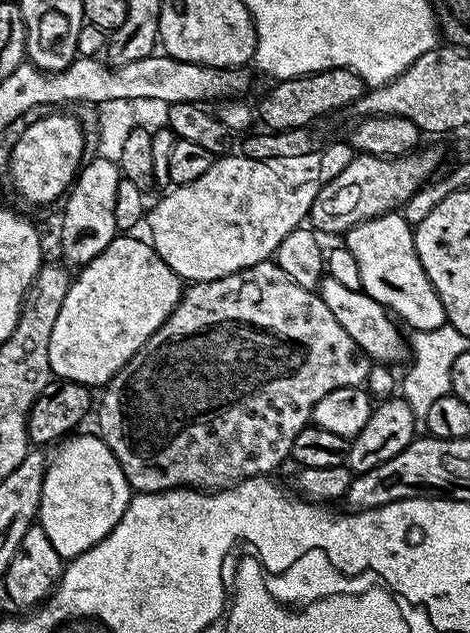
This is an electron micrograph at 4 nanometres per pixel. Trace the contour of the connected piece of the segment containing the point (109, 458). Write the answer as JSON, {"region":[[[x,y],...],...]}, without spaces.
{"region":[[[95,432],[79,433],[61,440],[60,450],[51,454],[40,496],[38,524],[65,559],[82,555],[106,539],[134,496],[114,451]]]}

